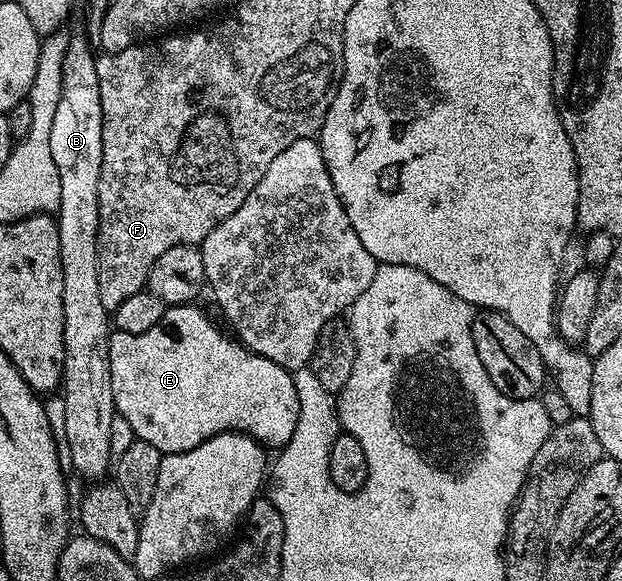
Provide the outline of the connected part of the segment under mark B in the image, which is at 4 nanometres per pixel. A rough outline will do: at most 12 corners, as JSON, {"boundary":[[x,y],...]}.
{"boundary":[[80,38],[50,157],[62,196],[66,458],[109,473],[110,311],[98,293],[102,98]]}

